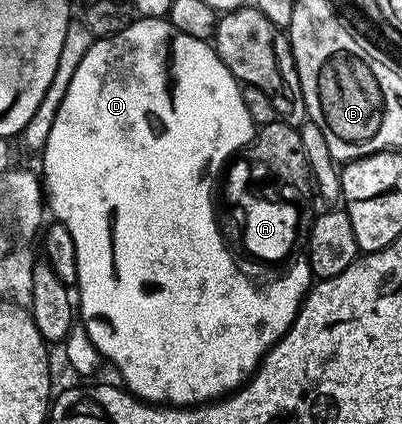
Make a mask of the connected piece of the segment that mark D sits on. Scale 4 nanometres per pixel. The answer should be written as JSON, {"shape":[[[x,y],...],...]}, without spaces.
{"shape":[[[161,17],[131,20],[120,32],[110,37],[99,37],[93,43],[95,45],[79,59],[78,66],[66,85],[66,94],[60,97],[55,122],[52,123],[46,146],[40,152],[40,180],[45,204],[49,212],[50,209],[54,212],[53,220],[70,232],[72,243],[76,247],[76,313],[88,339],[92,339],[103,359],[116,365],[122,376],[123,386],[138,400],[165,403],[170,407],[205,405],[207,401],[219,400],[234,390],[241,389],[258,368],[257,356],[230,357],[230,341],[238,341],[242,349],[251,345],[258,349],[259,354],[269,353],[274,344],[289,331],[290,324],[302,307],[303,299],[310,291],[310,262],[305,256],[295,256],[285,266],[286,274],[263,289],[257,289],[240,270],[234,269],[236,258],[222,235],[219,220],[216,217],[214,219],[214,180],[217,179],[226,157],[235,156],[234,149],[245,150],[253,142],[256,126],[248,115],[248,107],[244,107],[242,85],[234,78],[232,71],[224,67],[213,44],[192,39],[192,35],[184,35],[184,31],[176,31],[169,19]]]}

